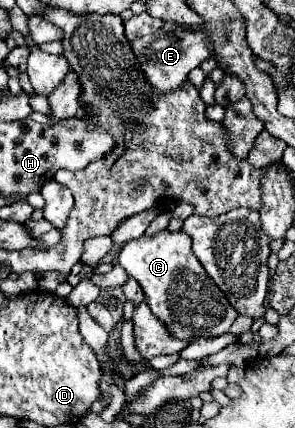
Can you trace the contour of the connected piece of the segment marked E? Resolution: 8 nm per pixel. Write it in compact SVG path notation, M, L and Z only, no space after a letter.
M165 23L159 31L131 41L131 49L139 61L141 73L147 77L147 83L159 95L169 93L171 89L177 89L179 85L183 85L187 81L189 71L199 67L201 61L209 57L203 33L191 33L191 31L187 31L179 25L173 25L173 23Z

